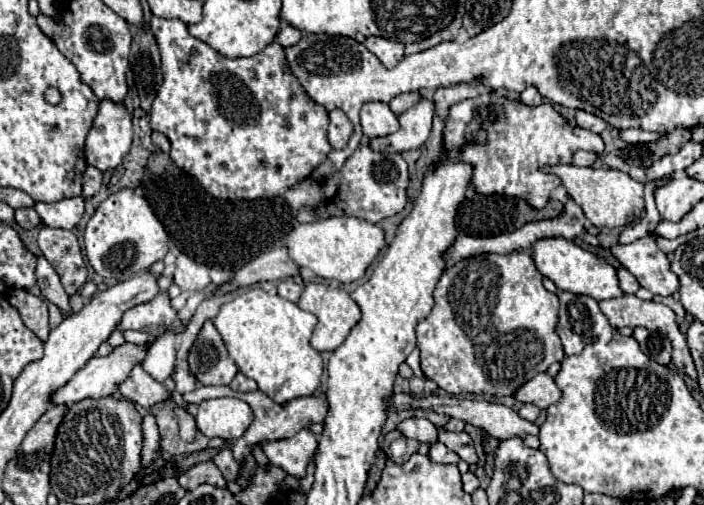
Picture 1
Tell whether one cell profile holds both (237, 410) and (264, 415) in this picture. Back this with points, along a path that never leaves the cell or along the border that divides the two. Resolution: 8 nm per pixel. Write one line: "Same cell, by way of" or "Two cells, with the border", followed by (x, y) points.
Two cells, with the border (233, 441), (243, 436), (243, 433), (251, 426), (254, 419), (253, 410), (249, 407), (249, 404), (239, 399)

